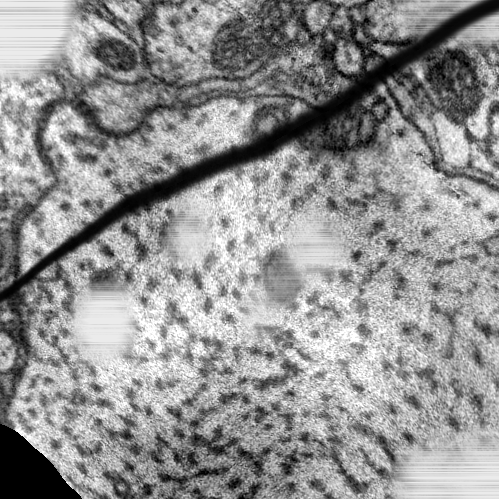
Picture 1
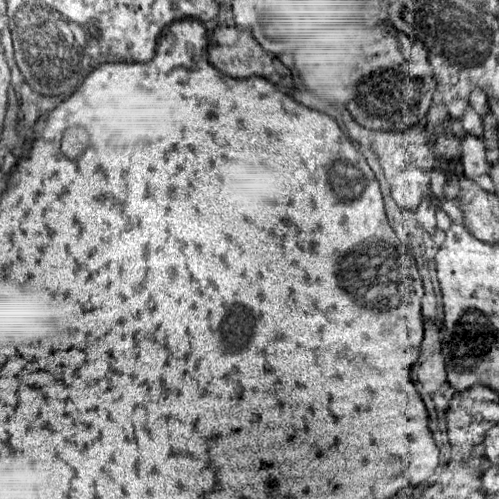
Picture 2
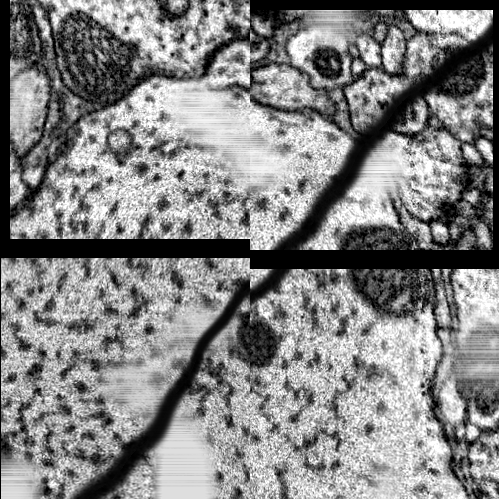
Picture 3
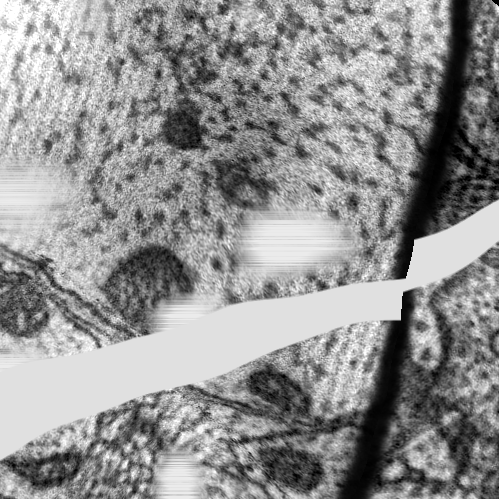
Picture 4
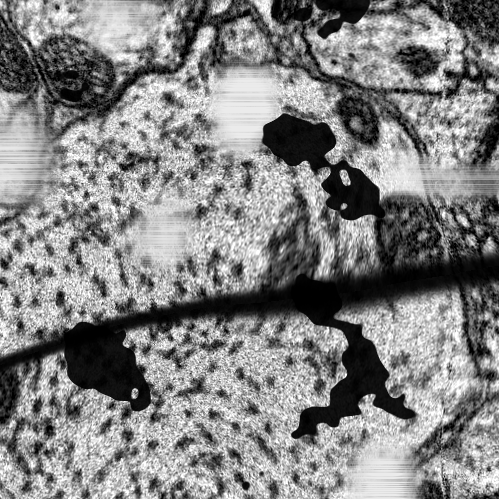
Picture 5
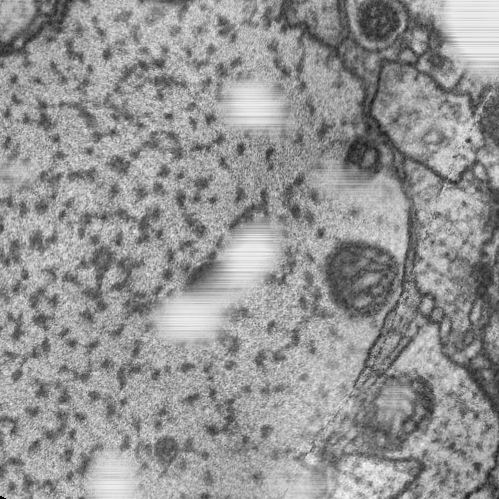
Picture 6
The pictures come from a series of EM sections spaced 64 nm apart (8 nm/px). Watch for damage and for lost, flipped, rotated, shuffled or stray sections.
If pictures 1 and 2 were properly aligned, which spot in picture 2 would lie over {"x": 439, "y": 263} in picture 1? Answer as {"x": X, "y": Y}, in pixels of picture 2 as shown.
{"x": 342, "y": 445}

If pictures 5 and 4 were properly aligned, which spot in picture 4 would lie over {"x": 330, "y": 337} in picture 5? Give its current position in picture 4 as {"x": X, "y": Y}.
{"x": 93, "y": 147}

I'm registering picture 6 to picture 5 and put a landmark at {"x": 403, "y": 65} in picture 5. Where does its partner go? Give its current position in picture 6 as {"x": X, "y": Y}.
{"x": 429, "y": 135}

